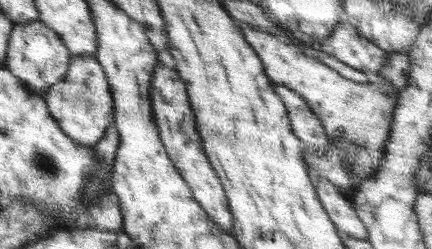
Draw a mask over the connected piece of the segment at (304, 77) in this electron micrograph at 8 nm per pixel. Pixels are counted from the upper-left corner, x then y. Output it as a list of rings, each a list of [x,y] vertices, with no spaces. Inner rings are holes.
[[[246,27],[244,40],[254,49],[264,65],[265,75],[273,84],[283,84],[297,92],[322,121],[325,133],[342,152],[342,162],[354,176],[357,185],[374,176],[391,131],[391,120],[398,104],[398,90],[381,77],[366,83],[342,77],[319,60],[308,57],[296,45],[280,42],[272,34]]]

